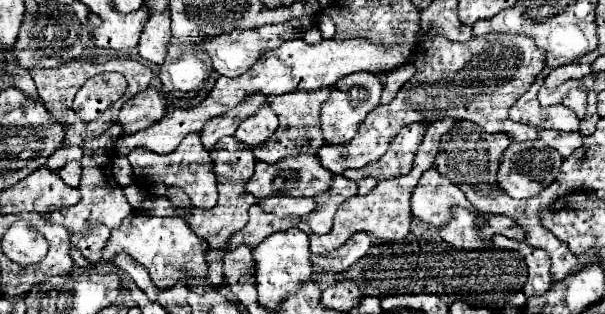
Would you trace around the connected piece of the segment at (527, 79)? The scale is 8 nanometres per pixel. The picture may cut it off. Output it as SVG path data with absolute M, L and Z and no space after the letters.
M494 32L494 34L486 34L486 36L474 36L468 42L450 42L446 38L432 38L428 42L422 42L418 46L418 54L414 60L416 74L404 86L404 90L400 90L398 98L394 98L388 106L376 106L376 110L372 110L372 114L368 114L368 118L364 118L364 122L358 126L354 138L344 144L344 148L348 148L348 150L338 150L338 146L322 146L318 150L320 164L326 170L330 170L332 174L342 174L346 168L364 168L368 162L378 160L386 152L386 144L392 142L392 138L400 132L402 126L408 126L412 122L432 124L442 118L472 120L478 126L482 126L486 132L506 132L516 142L532 140L534 128L512 122L508 118L508 110L518 100L520 92L526 92L532 86L534 78L544 68L544 60L546 60L544 50L540 50L530 36L522 36L522 34Z

